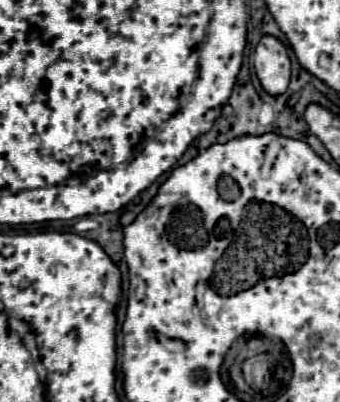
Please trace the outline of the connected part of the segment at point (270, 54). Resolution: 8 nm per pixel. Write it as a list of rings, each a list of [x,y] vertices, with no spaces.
[[[263,36],[255,50],[255,72],[269,96],[279,96],[289,86],[291,64],[287,48],[273,36]]]

